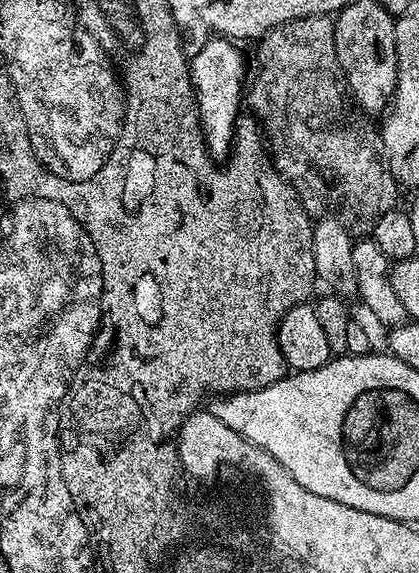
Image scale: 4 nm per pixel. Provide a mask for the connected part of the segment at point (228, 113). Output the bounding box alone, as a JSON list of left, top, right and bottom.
[190,35,246,159]

